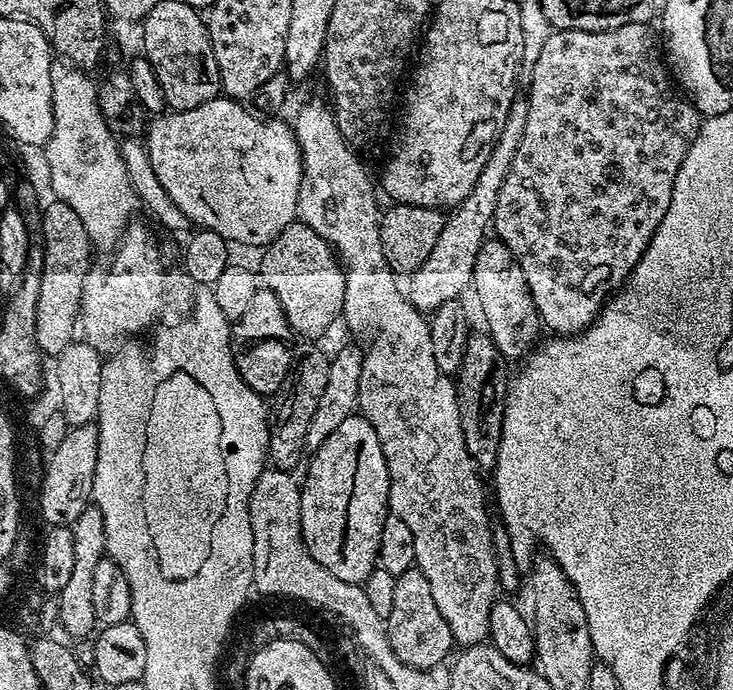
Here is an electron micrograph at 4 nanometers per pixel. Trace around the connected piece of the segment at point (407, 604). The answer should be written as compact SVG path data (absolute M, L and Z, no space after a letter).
M415 566L396 577L394 582L394 606L390 610L386 621L386 631L394 654L406 666L438 668L453 655L454 641L450 634L450 626L446 626L446 618L442 618L438 605L434 602L434 593L430 590L430 582L426 582L426 574L422 574L419 568Z

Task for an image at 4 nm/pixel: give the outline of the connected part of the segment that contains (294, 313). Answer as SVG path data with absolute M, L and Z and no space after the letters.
M293 222L263 252L264 261L259 268L263 283L276 295L278 302L282 302L293 333L297 337L305 336L308 342L319 341L316 339L326 335L328 327L335 320L339 321L344 311L346 278L336 249L314 234L310 226Z

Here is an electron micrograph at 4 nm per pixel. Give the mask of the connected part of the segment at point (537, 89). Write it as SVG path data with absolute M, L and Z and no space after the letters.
M646 23L627 24L605 32L573 28L552 30L549 31L549 36L545 38L544 45L541 46L540 53L532 64L532 81L529 82L526 93L528 117L525 133L522 135L522 142L518 146L513 165L498 194L491 227L494 230L496 228L495 239L502 241L512 251L512 257L518 262L518 266L522 266L522 274L526 274L526 282L530 286L534 306L540 312L543 327L553 328L553 333L561 336L571 336L594 324L609 297L623 288L628 276L635 273L636 264L642 259L648 244L652 243L652 235L658 230L666 210L670 210L670 200L674 182L678 178L678 170L700 132L702 117L691 100L678 91L670 75L669 65L662 55L661 41L660 44L656 41L652 27L651 23Z

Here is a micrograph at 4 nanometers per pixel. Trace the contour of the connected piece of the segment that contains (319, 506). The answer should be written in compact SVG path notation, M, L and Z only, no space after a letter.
M353 414L348 416L346 422L341 422L328 435L314 449L311 456L307 461L307 464L309 463L308 473L305 474L304 480L302 476L302 483L300 484L300 521L302 522L302 538L304 539L304 544L307 546L309 554L316 559L323 570L334 574L334 578L342 578L342 582L346 582L347 584L363 585L365 578L372 573L373 568L377 567L380 554L380 539L382 538L382 522L390 515L388 506L388 467L386 466L386 458L382 454L382 442L378 442L378 434L374 430L374 426L363 414Z

